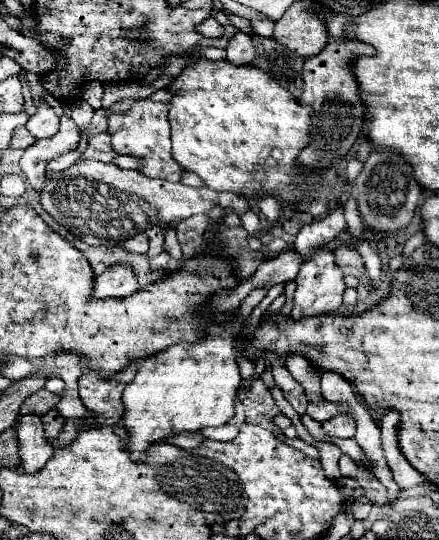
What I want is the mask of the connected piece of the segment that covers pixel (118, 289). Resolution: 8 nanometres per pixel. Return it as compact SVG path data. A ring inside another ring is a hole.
M121 263L113 265L99 277L95 277L95 287L91 297L93 299L125 299L127 295L133 295L137 291L137 277L133 271Z

